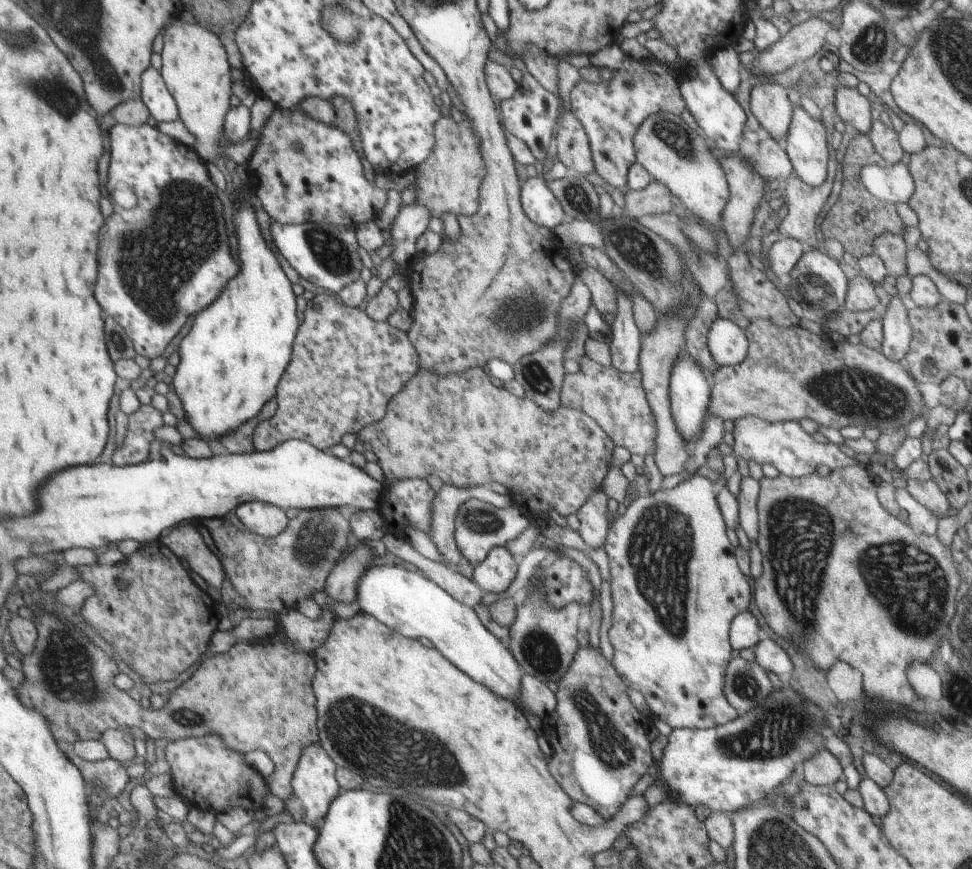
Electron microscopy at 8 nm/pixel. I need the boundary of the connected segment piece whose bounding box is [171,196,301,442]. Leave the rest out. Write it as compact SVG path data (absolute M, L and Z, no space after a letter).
M249 196L237 212L237 226L241 262L237 278L227 286L223 298L219 298L215 306L211 304L197 314L188 335L180 343L180 363L171 385L189 416L188 423L203 441L209 442L217 442L239 430L247 420L257 418L265 404L278 395L278 387L290 367L293 344L301 324L293 284L263 238Z

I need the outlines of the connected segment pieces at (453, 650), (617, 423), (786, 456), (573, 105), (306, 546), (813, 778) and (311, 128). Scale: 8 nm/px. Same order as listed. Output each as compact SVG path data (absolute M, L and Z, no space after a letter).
M370 565L361 574L355 594L359 612L370 615L407 639L427 638L443 658L451 658L451 662L455 662L459 670L467 670L475 682L487 686L487 690L491 688L495 696L520 706L517 696L523 672L510 650L483 626L471 607L459 603L435 582L400 566Z
M585 355L577 358L579 361L579 371L575 374L564 374L562 386L560 388L560 406L579 410L590 416L610 439L614 440L615 446L625 448L631 455L639 456L653 455L655 453L655 438L657 437L657 427L655 426L654 414L651 414L649 400L646 399L645 388L642 387L642 375L639 371L625 374L618 372L614 367L603 367L597 362L593 362Z
M747 416L739 418L737 421L733 421L733 446L731 452L736 459L742 458L745 461L752 460L753 462L762 465L768 464L775 468L779 474L783 474L790 478L806 477L807 474L814 473L817 466L826 466L829 471L833 471L837 468L845 468L847 466L867 466L865 463L858 462L847 458L838 446L831 442L818 443L814 441L809 434L803 432L797 422L765 422L761 418L755 416Z
M616 44L607 46L605 50L589 56L588 63L594 68L610 68L611 78L607 82L591 83L579 81L569 90L569 111L582 123L586 134L590 136L591 155L597 175L609 186L626 189L626 176L629 168L636 162L633 149L633 134L637 126L651 113L668 113L680 116L684 109L684 101L677 90L677 80L670 66L658 63L654 59L634 60L624 56Z
M338 508L301 509L287 529L274 538L250 531L242 533L228 521L225 526L223 546L214 554L221 560L232 586L247 602L244 607L279 615L297 610L299 602L313 596L315 590L325 591L327 578L349 546L351 532L351 524Z
M825 748L803 763L803 778L811 786L834 786L842 779L842 768L838 760Z
M276 107L271 120L260 132L257 146L250 163L247 165L249 183L253 184L256 196L261 200L263 209L274 222L283 224L323 223L332 226L356 229L373 216L385 204L385 192L373 188L361 172L359 156L353 152L351 138L337 126L327 126L300 108L283 110Z

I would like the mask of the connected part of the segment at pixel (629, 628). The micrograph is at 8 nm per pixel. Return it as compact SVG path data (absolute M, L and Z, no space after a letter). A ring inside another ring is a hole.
M697 475L683 480L670 491L660 489L653 494L639 494L625 508L625 512L608 526L604 552L608 560L608 582L611 587L613 603L611 626L607 630L607 636L609 642L611 642L611 648L613 648L611 663L626 689L639 692L647 704L648 713L667 724L671 729L705 729L731 722L733 718L737 718L738 714L725 698L725 673L729 667L729 660L731 660L731 646L729 646L730 642L727 642L727 630L730 630L730 624L735 618L735 614L739 615L739 612L747 611L749 598L751 598L751 588L749 588L745 576L739 572L737 562L733 558L733 546L729 544L729 540L725 536L725 524L723 524L721 514L717 510L717 502L715 502L715 496L713 496L711 482Z

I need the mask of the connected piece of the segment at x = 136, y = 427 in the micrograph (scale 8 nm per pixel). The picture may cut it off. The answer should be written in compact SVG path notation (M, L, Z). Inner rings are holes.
M142 405L128 417L128 431L123 446L114 450L113 464L131 466L149 461L149 446L155 439L155 429L165 425L158 410L151 405Z

